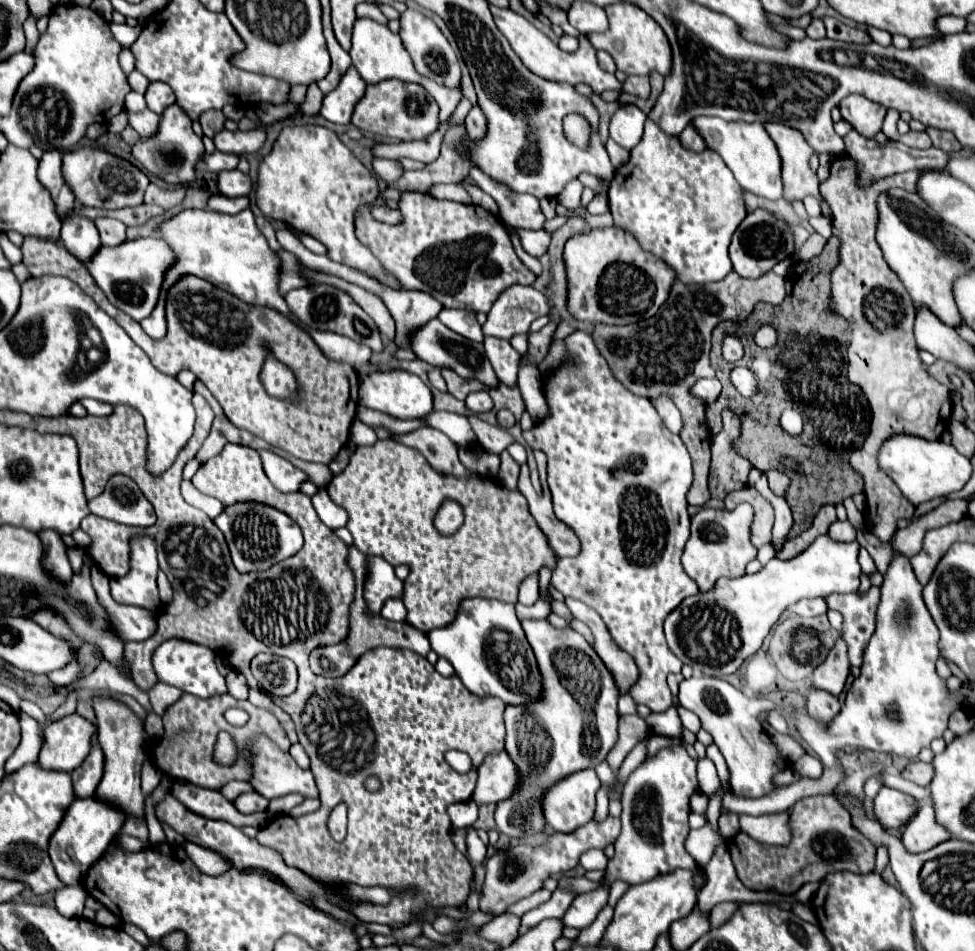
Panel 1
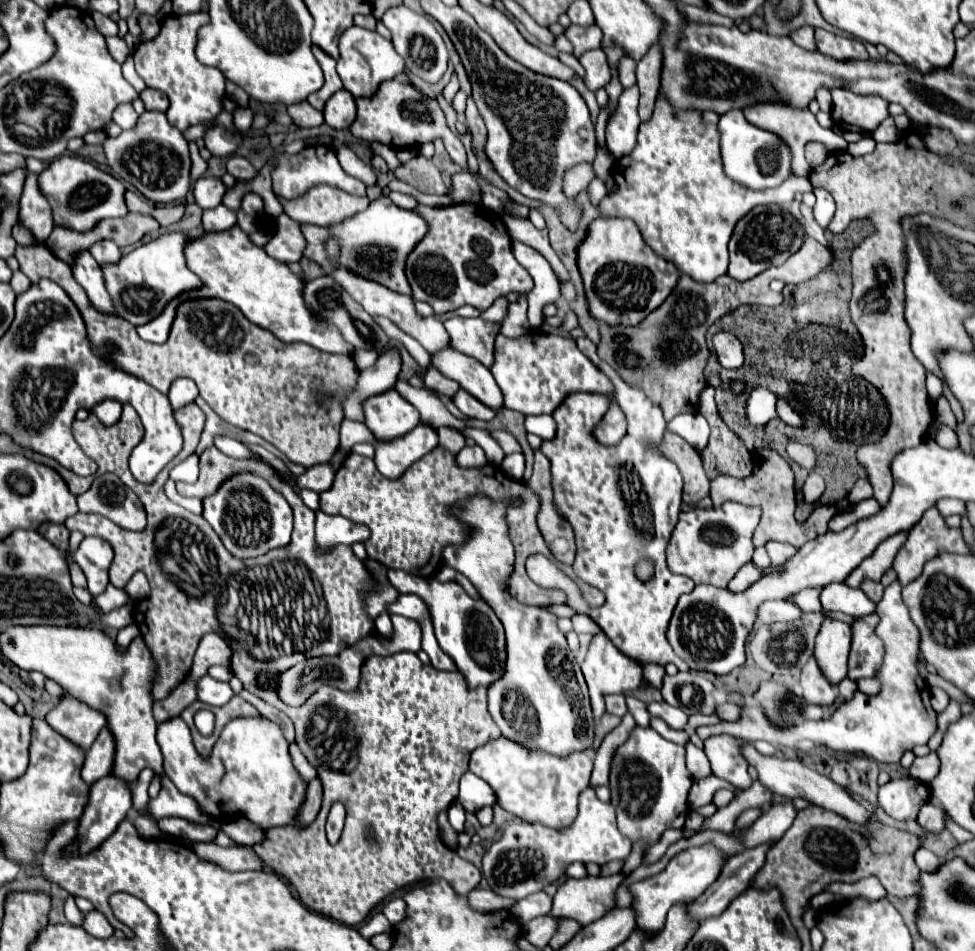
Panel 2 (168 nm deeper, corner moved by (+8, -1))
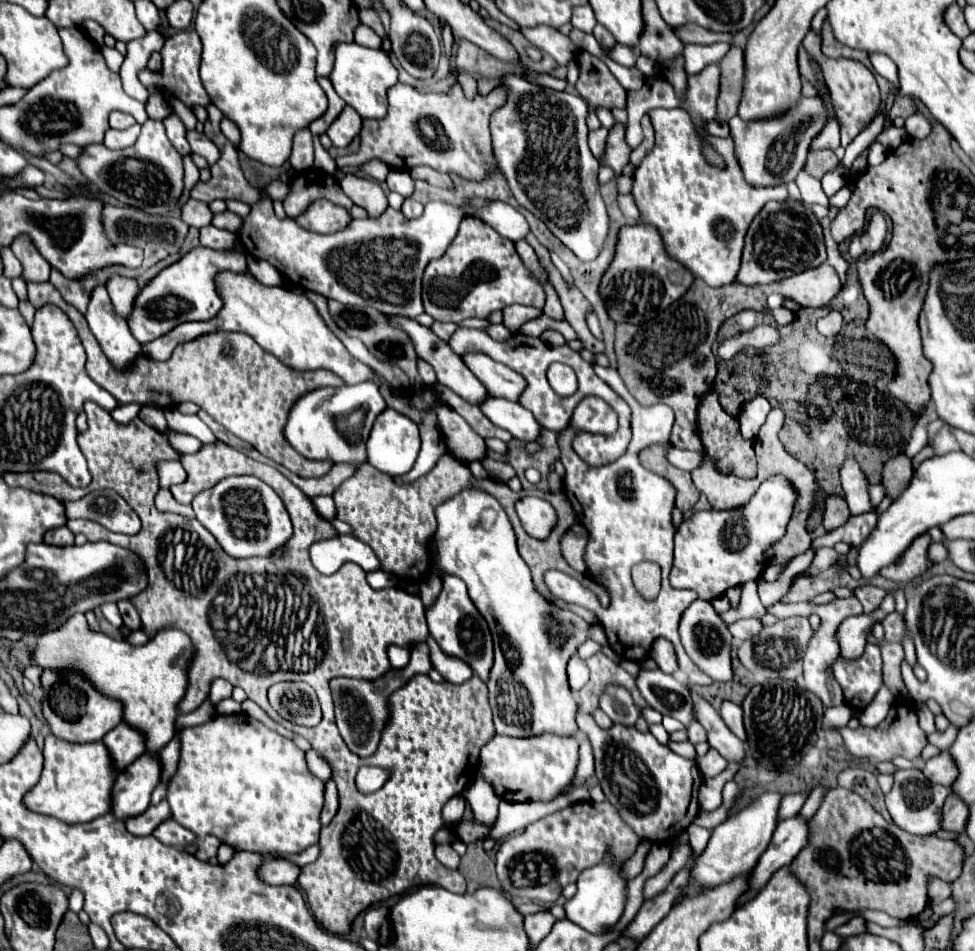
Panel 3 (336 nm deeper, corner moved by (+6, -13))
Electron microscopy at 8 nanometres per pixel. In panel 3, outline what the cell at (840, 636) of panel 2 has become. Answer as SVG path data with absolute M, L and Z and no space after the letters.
M888 594L876 611L872 611L868 615L862 613L862 615L856 615L856 617L848 617L846 621L842 621L842 625L838 627L840 655L846 657L846 659L860 657L864 653L866 639L868 639L872 627L876 623L882 623L882 619L886 615L890 615L892 611L894 611L894 597Z

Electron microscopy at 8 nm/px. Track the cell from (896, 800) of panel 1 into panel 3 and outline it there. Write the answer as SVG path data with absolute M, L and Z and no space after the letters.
M918 767L904 769L904 771L894 773L894 787L886 795L886 807L888 807L888 813L892 815L892 821L898 827L906 829L908 833L912 833L912 835L934 835L942 829L940 827L942 805L944 805L944 797L948 793L950 793L948 787L930 783Z

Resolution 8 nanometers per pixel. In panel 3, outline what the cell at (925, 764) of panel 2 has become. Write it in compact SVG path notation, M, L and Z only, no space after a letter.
M942 751L940 755L926 761L924 773L930 781L950 787L958 777L958 767L956 767L956 761L952 759L952 755L948 751Z

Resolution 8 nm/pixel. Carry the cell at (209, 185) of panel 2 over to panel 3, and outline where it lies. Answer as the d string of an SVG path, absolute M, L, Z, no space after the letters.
M188 199L186 205L182 207L182 215L180 215L182 221L186 221L186 225L190 227L206 227L210 225L212 221L212 213L208 209L208 205L202 205L202 201L194 201L194 199Z

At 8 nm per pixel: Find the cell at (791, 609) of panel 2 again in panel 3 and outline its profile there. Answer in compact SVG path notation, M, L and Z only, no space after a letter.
M738 619L736 623L728 625L732 637L740 641L744 641L746 637L754 637L754 633L760 633L760 629L762 629L760 619Z

